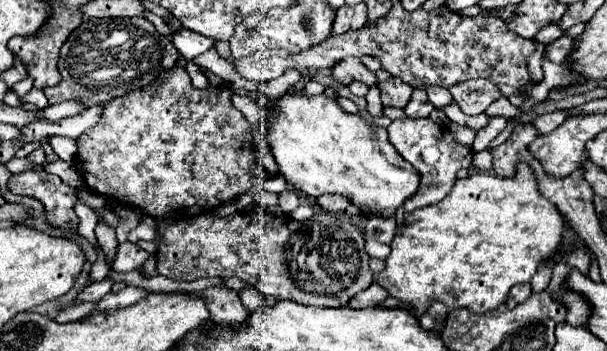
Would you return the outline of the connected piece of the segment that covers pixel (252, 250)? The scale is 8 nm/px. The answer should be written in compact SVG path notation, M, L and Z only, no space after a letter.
M254 211L250 215L236 213L230 217L200 215L190 225L186 225L184 221L166 223L158 229L158 233L162 235L162 243L156 253L160 275L176 281L196 281L204 277L238 277L254 285L264 301L290 299L302 305L346 307L356 293L364 291L372 283L374 275L368 267L368 255L364 251L360 229L354 227L348 219L328 213L316 213L308 221L294 221L286 215L278 217L266 211Z

